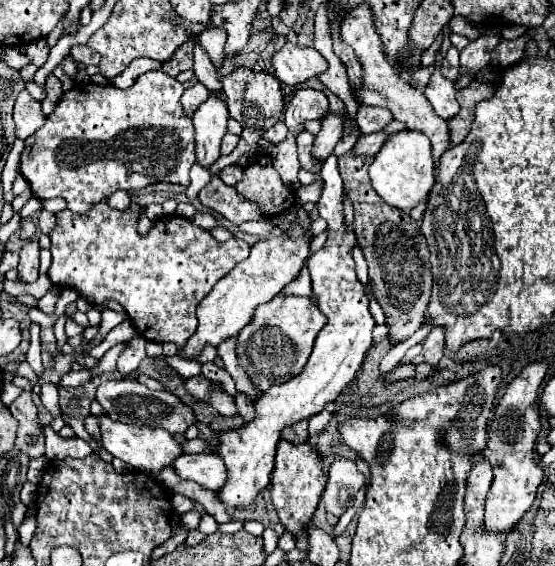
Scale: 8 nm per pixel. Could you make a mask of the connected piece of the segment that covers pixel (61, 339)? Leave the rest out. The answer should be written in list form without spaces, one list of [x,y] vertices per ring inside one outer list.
[[[63,314],[59,317],[56,324],[54,325],[54,334],[58,341],[58,351],[62,351],[62,345],[67,341],[67,336],[65,334],[64,326],[68,317]]]

